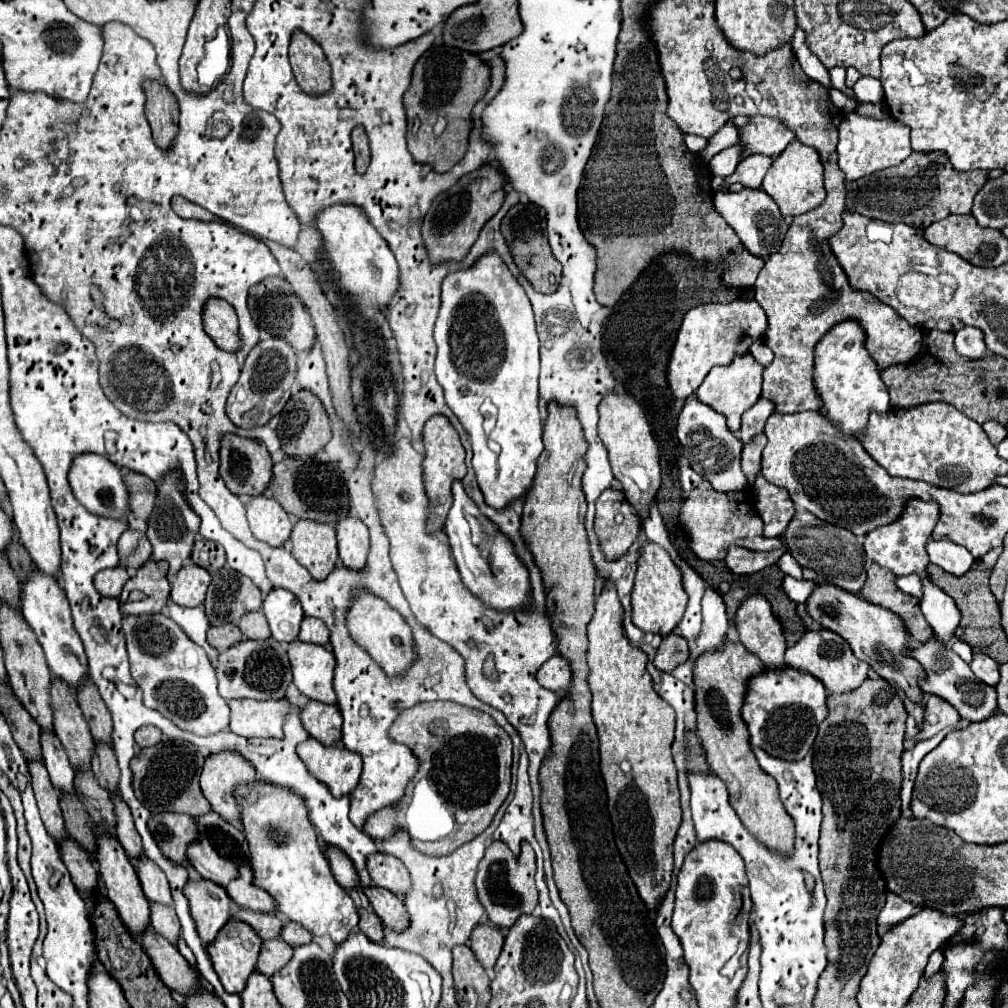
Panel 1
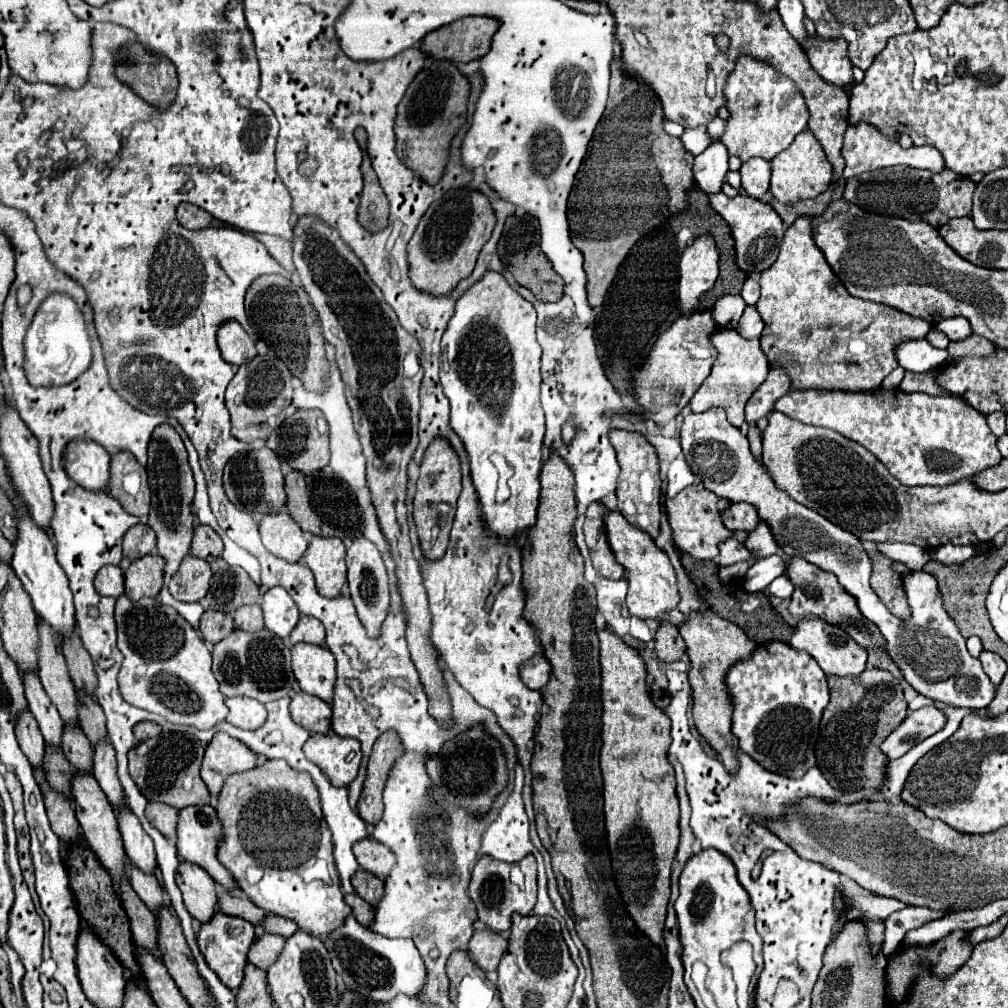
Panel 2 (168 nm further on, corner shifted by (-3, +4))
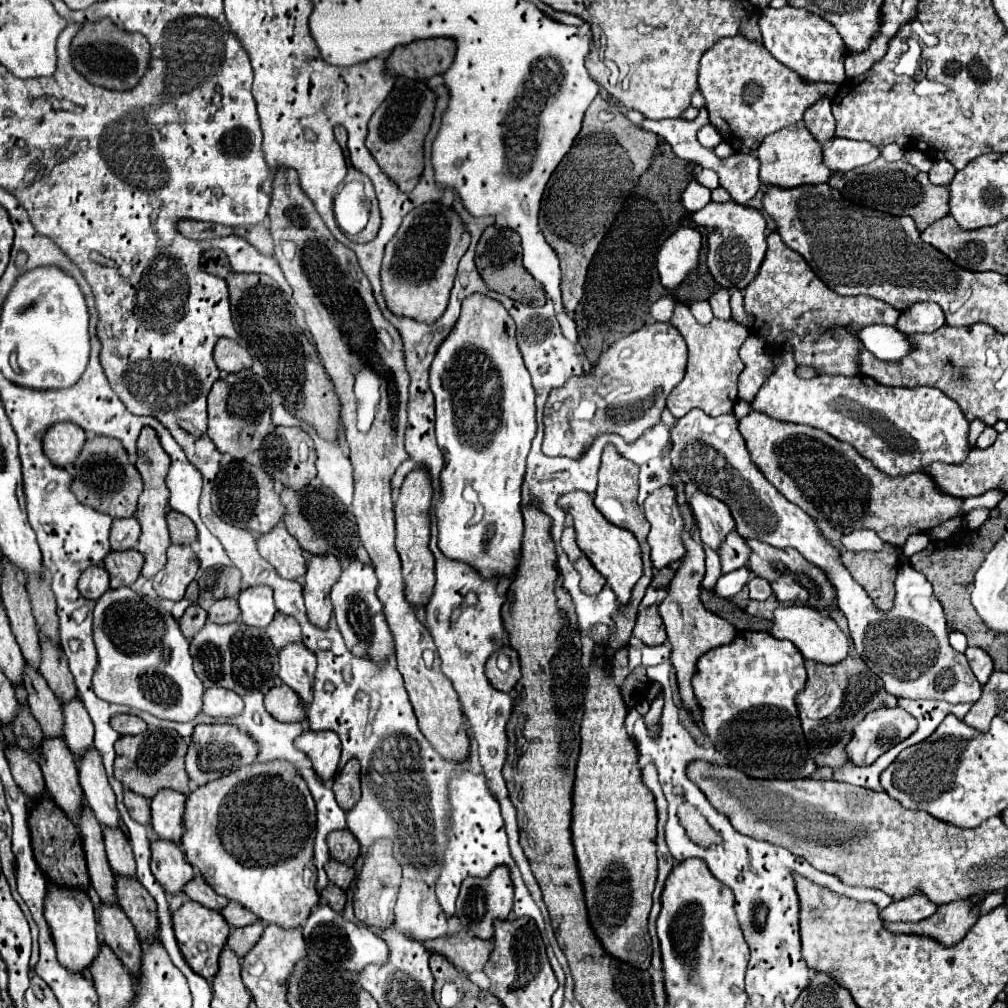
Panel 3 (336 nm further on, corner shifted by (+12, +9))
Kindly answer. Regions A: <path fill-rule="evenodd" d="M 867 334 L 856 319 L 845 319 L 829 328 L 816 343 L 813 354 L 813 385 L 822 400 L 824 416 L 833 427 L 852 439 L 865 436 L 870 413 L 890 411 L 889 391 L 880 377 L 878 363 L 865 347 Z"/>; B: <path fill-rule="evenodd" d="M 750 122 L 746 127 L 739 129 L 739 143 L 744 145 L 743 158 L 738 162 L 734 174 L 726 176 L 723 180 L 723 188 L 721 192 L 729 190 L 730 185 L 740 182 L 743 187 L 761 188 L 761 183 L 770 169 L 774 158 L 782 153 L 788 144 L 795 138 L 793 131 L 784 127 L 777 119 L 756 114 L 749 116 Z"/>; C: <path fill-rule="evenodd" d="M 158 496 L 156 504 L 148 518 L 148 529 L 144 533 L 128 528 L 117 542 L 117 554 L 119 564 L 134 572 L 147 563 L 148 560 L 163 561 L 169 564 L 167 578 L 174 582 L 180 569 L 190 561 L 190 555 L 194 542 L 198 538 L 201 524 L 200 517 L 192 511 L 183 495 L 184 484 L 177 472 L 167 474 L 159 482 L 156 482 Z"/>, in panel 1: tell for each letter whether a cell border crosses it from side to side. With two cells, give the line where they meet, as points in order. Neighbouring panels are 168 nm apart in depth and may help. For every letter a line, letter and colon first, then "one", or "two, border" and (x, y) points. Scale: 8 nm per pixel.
A: one
B: two, border (743, 157), (753, 152), (759, 152), (761, 154), (768, 154), (773, 158)
C: two, border (145, 532), (151, 547), (151, 559)

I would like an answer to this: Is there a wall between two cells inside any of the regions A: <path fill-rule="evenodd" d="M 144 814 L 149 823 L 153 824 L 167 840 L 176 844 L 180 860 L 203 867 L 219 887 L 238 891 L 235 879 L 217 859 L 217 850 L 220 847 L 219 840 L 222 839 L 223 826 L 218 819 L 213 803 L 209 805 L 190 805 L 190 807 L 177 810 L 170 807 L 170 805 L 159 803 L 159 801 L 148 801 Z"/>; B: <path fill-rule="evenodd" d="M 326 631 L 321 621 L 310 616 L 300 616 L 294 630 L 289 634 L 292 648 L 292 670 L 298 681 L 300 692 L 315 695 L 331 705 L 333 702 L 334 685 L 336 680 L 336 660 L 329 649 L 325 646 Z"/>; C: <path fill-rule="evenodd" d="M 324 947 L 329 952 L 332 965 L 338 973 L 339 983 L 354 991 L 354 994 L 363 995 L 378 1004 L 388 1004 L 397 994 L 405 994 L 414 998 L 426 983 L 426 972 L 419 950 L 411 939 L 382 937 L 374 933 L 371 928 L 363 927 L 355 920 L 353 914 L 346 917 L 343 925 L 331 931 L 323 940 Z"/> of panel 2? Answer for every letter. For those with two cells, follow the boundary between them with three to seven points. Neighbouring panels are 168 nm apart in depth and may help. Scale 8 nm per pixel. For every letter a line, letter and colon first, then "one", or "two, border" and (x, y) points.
A: two, border (178, 810), (176, 826), (175, 842)
B: two, border (324, 645), (298, 642), (292, 646)
C: one

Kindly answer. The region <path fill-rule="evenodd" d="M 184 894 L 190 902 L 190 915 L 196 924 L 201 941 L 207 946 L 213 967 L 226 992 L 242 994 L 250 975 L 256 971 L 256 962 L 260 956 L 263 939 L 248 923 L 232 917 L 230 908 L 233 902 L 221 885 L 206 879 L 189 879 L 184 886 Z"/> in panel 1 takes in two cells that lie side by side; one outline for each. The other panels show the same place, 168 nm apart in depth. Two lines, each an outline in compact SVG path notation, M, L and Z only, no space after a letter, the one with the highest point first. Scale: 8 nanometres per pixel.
M189 879L184 894L190 902L190 915L205 946L211 945L220 929L232 918L230 908L233 902L221 885L206 879Z
M232 917L220 929L215 941L207 946L213 967L226 992L231 994L243 993L250 975L256 971L256 962L260 956L262 944L263 939L254 931L254 928L244 921L239 921L237 917Z

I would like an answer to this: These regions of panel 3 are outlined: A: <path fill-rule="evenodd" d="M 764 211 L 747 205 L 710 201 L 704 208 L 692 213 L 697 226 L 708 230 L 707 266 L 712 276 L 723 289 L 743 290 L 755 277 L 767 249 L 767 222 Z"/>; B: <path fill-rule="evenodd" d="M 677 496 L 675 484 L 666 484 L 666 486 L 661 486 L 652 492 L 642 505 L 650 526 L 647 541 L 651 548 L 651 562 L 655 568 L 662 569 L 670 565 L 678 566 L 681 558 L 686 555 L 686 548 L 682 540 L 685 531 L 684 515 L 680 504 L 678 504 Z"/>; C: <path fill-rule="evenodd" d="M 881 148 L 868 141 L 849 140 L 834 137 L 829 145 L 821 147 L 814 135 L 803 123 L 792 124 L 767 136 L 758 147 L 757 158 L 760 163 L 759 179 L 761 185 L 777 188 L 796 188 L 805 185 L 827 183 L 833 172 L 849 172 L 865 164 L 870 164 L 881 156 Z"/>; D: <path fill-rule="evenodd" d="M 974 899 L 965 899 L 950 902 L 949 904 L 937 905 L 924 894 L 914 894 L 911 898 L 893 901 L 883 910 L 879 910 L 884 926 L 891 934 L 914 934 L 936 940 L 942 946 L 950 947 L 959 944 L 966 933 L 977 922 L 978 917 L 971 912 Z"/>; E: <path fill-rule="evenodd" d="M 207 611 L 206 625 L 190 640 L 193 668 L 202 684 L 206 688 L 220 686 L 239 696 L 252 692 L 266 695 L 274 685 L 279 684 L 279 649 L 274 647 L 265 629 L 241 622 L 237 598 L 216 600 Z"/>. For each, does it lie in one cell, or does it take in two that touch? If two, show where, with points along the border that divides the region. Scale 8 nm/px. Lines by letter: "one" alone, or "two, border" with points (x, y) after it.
A: one
B: one
C: two, border (823, 147), (823, 163), (832, 173)
D: two, border (939, 905), (931, 916), (917, 921), (886, 921), (884, 923)
E: two, border (239, 620), (221, 624), (211, 621), (207, 622)

